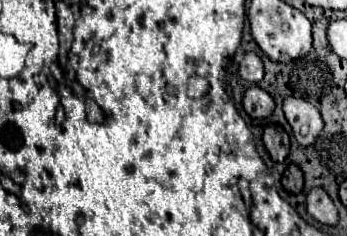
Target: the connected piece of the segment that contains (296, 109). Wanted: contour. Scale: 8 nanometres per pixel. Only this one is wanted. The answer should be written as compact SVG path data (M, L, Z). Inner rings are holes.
M288 96L284 100L282 108L284 108L284 116L286 116L288 124L292 126L292 132L294 132L294 138L298 140L298 144L310 146L324 126L318 110L314 106L310 106L306 100L294 98L294 96ZM304 126L308 126L308 132L302 132Z

